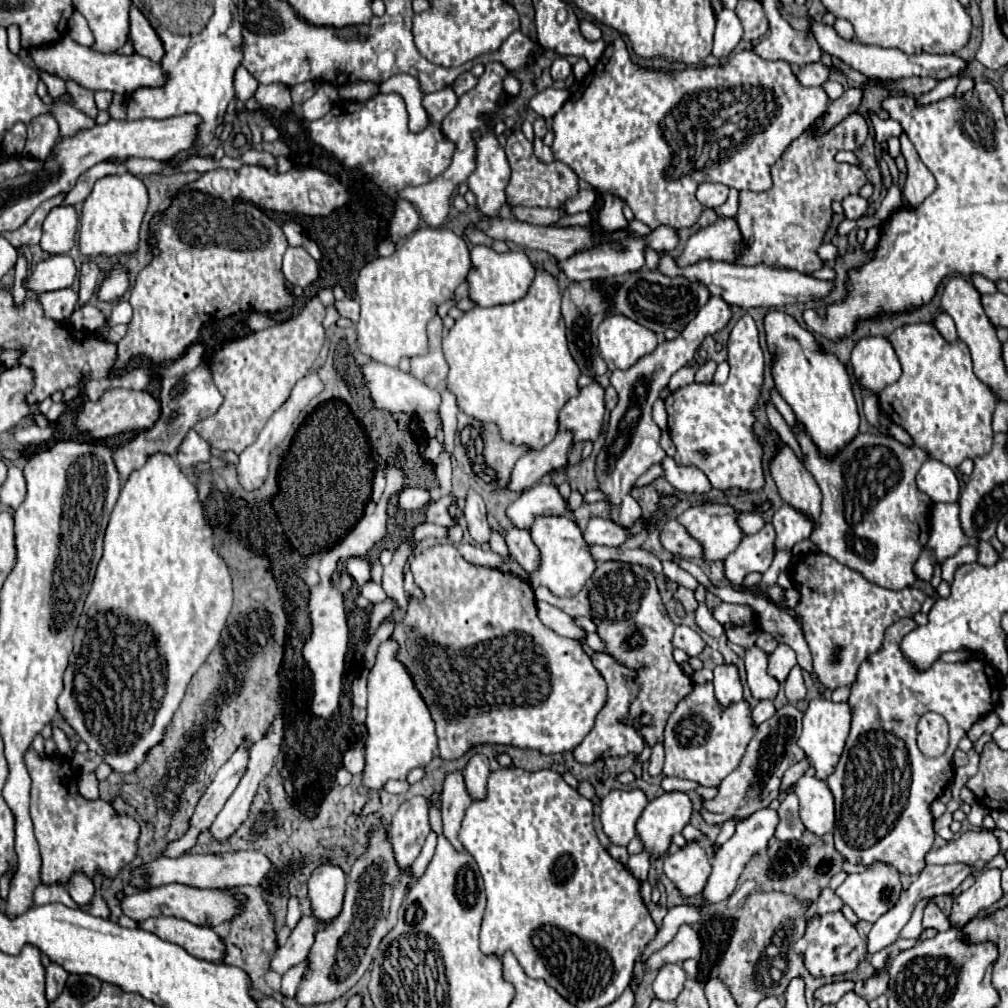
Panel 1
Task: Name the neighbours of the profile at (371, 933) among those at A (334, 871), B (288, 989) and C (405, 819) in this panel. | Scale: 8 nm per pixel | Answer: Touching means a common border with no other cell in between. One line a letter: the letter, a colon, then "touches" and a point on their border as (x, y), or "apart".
A: touches (342, 903)
B: touches (302, 977)
C: touches (393, 853)

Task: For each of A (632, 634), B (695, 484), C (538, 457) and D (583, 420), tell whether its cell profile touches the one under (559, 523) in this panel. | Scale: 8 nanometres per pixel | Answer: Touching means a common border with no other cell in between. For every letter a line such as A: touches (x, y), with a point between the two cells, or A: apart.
A: touches (565, 595)
B: apart
C: apart
D: apart

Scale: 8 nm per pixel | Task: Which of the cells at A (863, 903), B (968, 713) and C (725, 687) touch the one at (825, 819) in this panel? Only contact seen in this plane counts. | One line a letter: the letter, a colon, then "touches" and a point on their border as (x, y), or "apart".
A: apart
B: touches (833, 803)
C: apart

